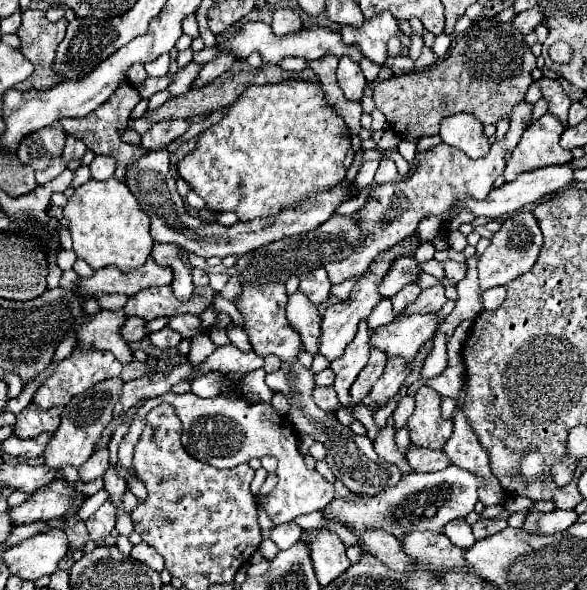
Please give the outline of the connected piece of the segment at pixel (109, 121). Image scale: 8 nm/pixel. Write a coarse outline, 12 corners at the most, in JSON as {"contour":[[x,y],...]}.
{"contour":[[127,80],[85,118],[65,118],[67,136],[115,158],[141,100]]}

